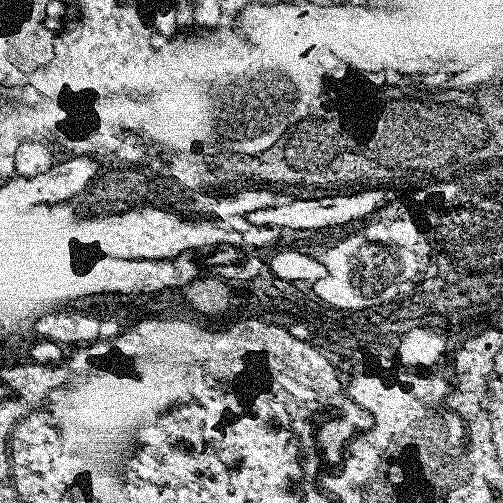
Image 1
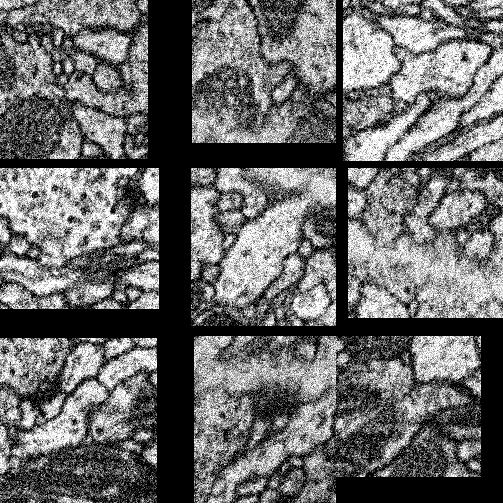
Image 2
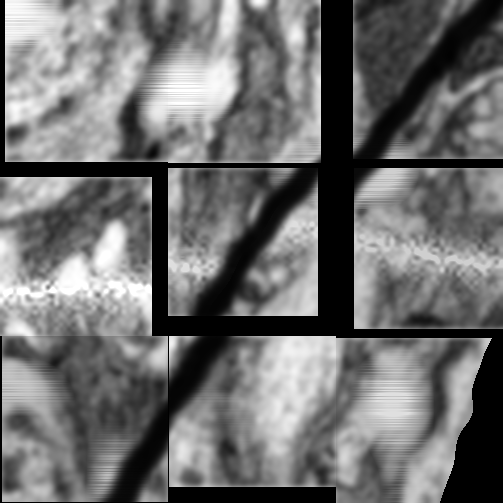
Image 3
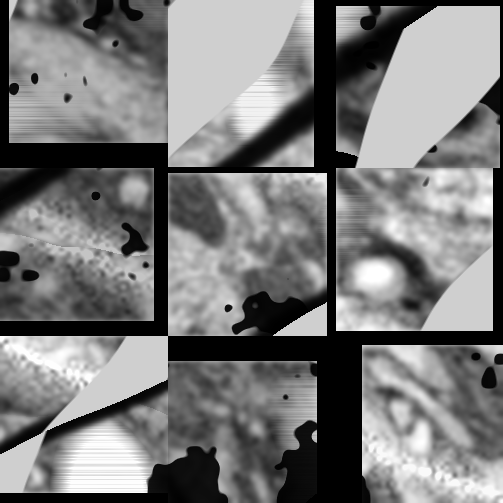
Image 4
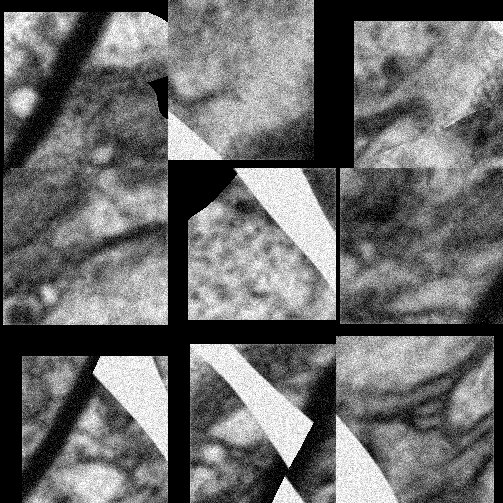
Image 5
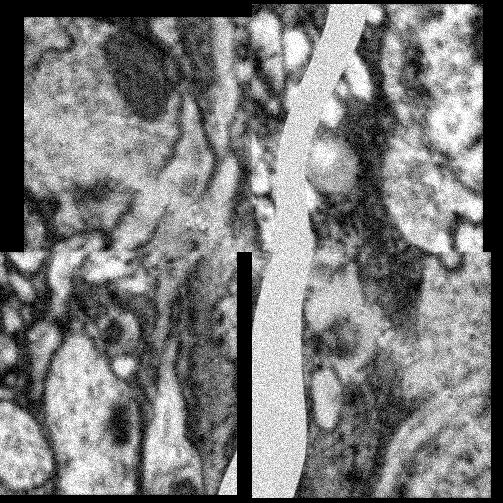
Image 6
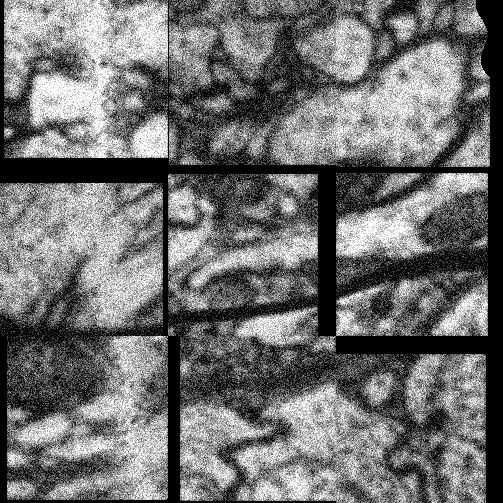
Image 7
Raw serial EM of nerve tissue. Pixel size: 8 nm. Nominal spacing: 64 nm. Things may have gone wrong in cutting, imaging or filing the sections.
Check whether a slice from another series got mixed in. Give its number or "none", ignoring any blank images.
2

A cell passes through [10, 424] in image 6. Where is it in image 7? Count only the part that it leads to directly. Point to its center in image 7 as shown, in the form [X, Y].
[342, 50]

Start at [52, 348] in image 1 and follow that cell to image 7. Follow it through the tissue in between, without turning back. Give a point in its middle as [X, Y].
[16, 490]

